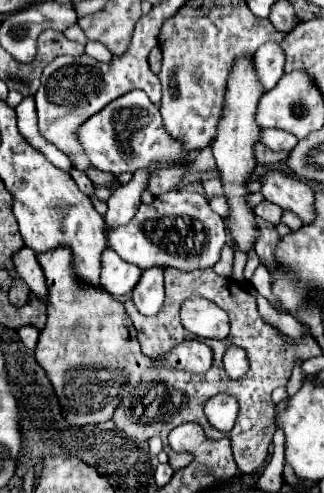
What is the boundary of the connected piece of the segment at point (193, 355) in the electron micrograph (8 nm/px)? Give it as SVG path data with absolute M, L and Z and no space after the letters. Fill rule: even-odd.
M185 340L167 353L160 363L190 373L206 373L212 367L212 349L201 340Z

